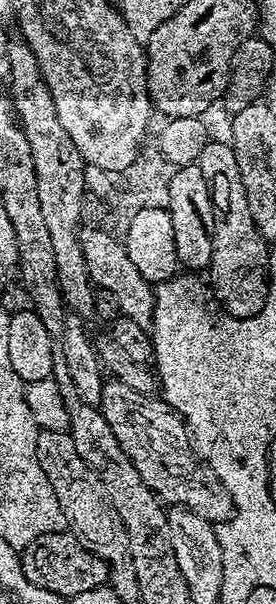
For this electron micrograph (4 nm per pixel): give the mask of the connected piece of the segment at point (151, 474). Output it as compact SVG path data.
M107 380L103 383L101 409L109 428L113 428L113 436L117 436L117 444L121 444L125 456L129 456L129 460L133 460L133 468L137 468L137 472L141 472L141 480L145 480L145 484L158 496L160 502L171 508L197 512L197 516L201 516L212 524L222 524L230 519L233 507L229 492L225 492L222 482L199 457L186 422L172 411L162 397L151 392L137 391L134 385L129 383Z

